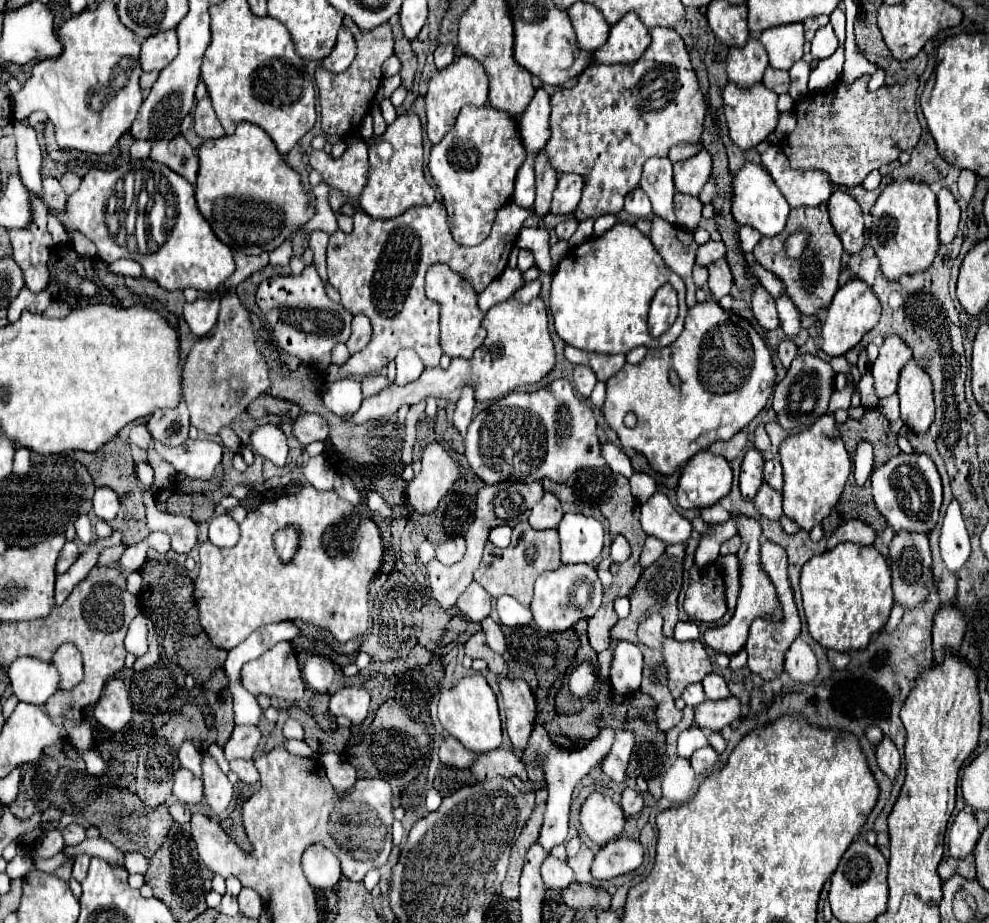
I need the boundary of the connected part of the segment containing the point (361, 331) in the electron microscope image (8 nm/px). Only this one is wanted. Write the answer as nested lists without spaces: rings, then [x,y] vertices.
[[[354,315],[352,335],[350,335],[348,343],[346,343],[350,353],[356,353],[356,351],[364,349],[370,343],[370,337],[372,337],[372,325],[370,325],[368,317],[366,315]]]

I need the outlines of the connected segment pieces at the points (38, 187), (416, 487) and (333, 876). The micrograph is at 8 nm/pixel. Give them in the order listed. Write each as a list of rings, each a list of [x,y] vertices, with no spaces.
[[[12,120],[8,125],[12,123],[14,123],[12,135],[15,136],[17,143],[19,175],[32,195],[42,197],[44,193],[41,176],[42,151],[36,143],[36,131],[28,125],[23,125],[21,121]]]
[[[430,443],[420,461],[420,473],[406,487],[408,503],[416,513],[432,513],[440,499],[460,479],[460,469],[440,443]]]
[[[320,843],[306,849],[302,857],[302,869],[304,869],[308,883],[314,889],[322,889],[322,891],[334,889],[342,877],[340,861],[330,849],[326,849]]]

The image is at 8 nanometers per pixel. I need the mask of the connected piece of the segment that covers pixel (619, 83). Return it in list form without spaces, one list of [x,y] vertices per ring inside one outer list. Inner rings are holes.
[[[654,27],[650,31],[652,43],[632,63],[632,67],[612,67],[612,65],[592,65],[588,67],[578,83],[570,89],[558,89],[552,97],[552,137],[546,145],[552,167],[556,171],[580,173],[584,179],[584,191],[580,205],[576,207],[578,221],[586,217],[600,217],[604,213],[622,211],[622,203],[628,191],[636,189],[640,183],[640,171],[646,159],[666,157],[668,149],[678,143],[700,143],[706,103],[698,89],[696,73],[690,63],[686,45],[674,29]]]

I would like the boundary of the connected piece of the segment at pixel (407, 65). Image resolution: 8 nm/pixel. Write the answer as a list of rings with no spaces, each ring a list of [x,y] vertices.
[[[394,15],[389,20],[392,25],[392,35],[394,35],[394,55],[400,59],[402,67],[400,67],[400,77],[402,77],[402,83],[410,89],[412,85],[412,79],[414,79],[414,73],[416,73],[416,55],[410,47],[410,41],[404,39],[404,33],[400,31],[400,21],[398,21],[398,15]]]

